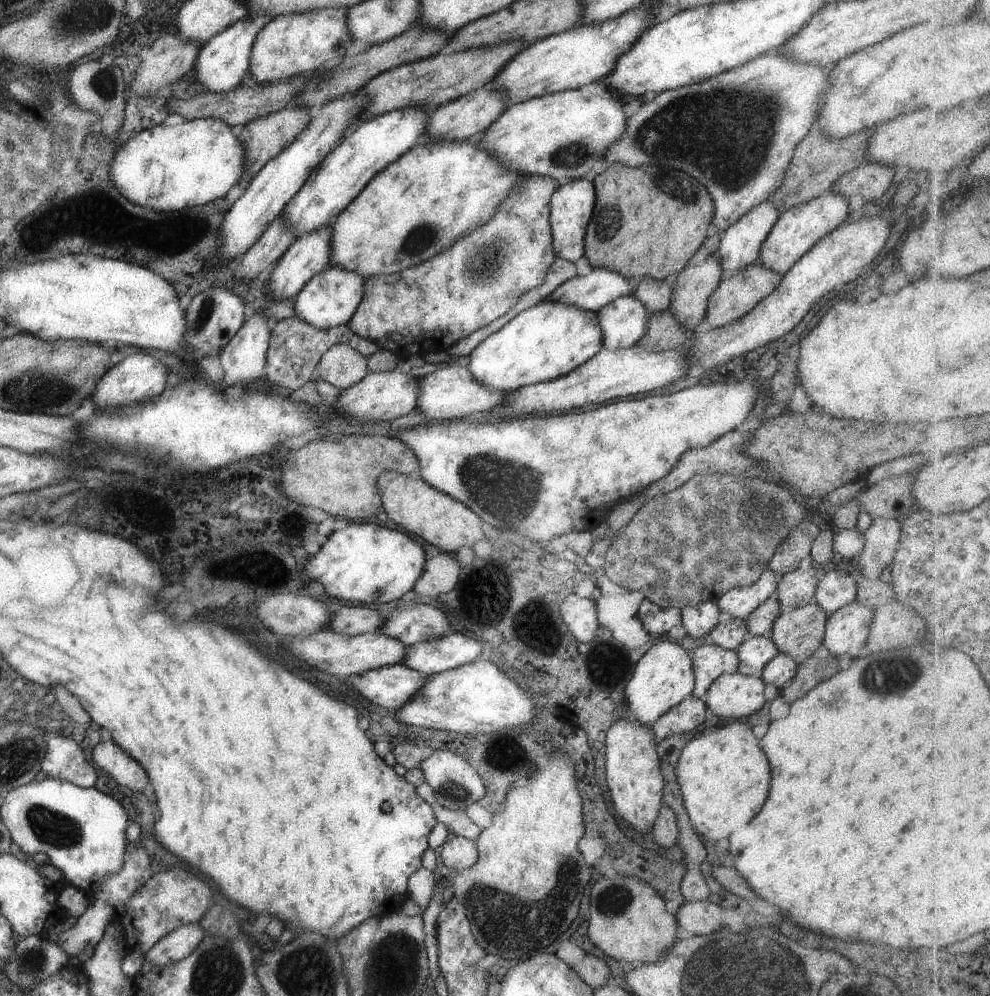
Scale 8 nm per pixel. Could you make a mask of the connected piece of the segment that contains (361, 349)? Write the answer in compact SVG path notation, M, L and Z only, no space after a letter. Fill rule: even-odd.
M296 316L272 322L269 332L272 342L267 347L266 352L265 378L271 386L289 388L289 390L296 390L303 386L305 382L314 379L315 366L317 366L321 354L325 350L329 350L331 346L339 343L346 344L365 358L371 356L378 349L378 346L372 340L353 334L346 326L317 330L311 324L305 324L303 320L298 319Z

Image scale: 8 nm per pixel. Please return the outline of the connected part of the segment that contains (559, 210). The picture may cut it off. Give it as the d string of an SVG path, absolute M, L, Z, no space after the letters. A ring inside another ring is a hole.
M584 177L569 180L553 192L553 196L549 198L548 216L555 259L561 258L574 263L584 255L584 234L591 218L594 202L595 188L593 188L592 182Z

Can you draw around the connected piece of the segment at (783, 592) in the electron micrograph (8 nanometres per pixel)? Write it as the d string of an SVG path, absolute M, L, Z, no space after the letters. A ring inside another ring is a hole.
M797 567L781 576L776 589L778 604L782 608L797 608L812 600L817 586L813 571L813 568L801 570Z

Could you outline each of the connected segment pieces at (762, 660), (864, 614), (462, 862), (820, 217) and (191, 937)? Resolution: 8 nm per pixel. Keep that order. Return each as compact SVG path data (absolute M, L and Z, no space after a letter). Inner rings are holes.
M768 635L755 636L743 641L737 648L738 666L736 672L742 675L755 675L778 652Z
M857 601L828 615L822 644L830 655L846 654L854 659L865 642L874 612Z
M460 836L453 837L441 845L439 858L448 869L465 870L477 862L476 841Z
M825 191L823 194L787 208L780 213L775 224L761 243L757 261L770 271L783 276L812 246L829 232L837 229L842 222L850 219L847 213L848 199L840 194Z
M189 923L178 926L169 934L157 940L144 954L144 962L149 962L155 968L163 968L167 964L173 964L181 958L185 958L193 948L201 942L205 931L198 923Z

